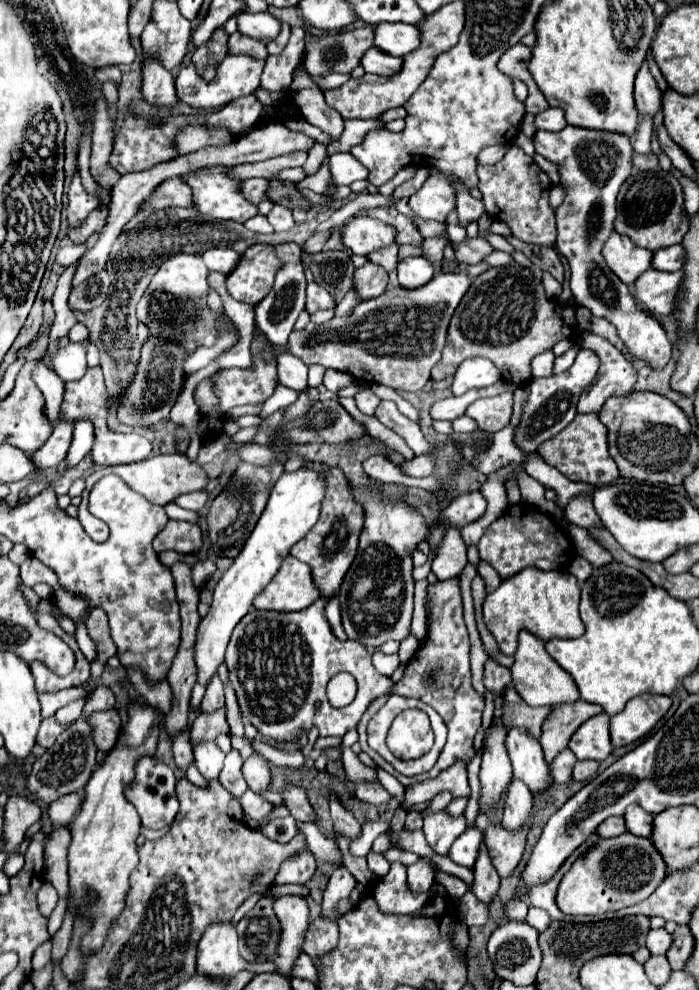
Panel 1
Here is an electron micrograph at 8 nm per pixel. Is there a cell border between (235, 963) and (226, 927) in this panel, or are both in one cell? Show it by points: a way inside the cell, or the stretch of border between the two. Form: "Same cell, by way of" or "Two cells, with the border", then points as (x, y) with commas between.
Same cell, by way of (223, 958)

